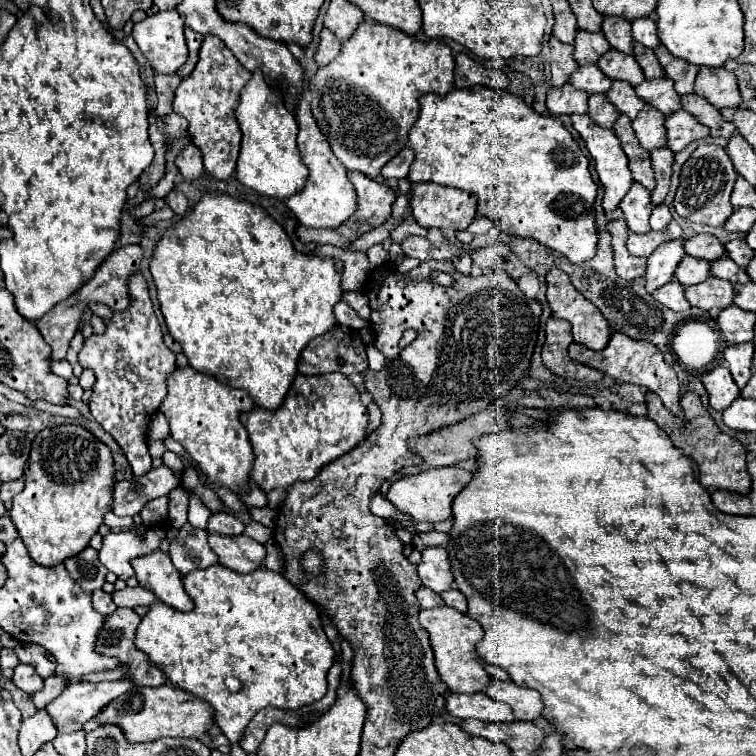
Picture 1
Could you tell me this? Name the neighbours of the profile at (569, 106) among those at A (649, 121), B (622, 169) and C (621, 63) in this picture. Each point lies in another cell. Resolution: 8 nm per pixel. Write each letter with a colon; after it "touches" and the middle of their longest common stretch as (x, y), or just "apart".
A: apart
B: touches (579, 113)
C: apart

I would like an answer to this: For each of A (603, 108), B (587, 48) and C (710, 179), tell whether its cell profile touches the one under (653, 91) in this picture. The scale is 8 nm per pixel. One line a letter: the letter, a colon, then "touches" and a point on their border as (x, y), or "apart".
A: apart
B: apart
C: apart

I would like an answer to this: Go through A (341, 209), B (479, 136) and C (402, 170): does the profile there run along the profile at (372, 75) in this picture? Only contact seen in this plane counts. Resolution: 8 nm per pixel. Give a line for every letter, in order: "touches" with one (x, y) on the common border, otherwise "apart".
A: touches (324, 135)
B: touches (419, 110)
C: touches (391, 159)

